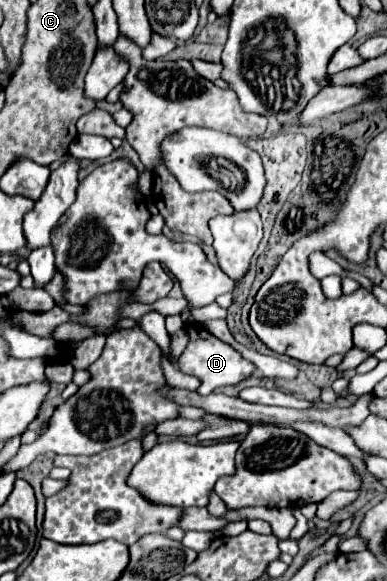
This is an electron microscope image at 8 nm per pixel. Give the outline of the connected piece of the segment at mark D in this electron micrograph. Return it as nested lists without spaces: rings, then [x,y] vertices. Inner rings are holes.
[[[187,324],[187,336],[189,336],[189,342],[183,350],[183,354],[179,356],[177,360],[177,366],[183,374],[191,374],[191,376],[197,376],[201,380],[201,386],[199,386],[199,392],[203,396],[215,392],[217,388],[221,386],[233,386],[233,384],[239,384],[243,382],[245,378],[249,378],[253,372],[255,372],[255,364],[245,360],[233,346],[229,346],[227,342],[219,340],[217,336],[209,334],[201,324]]]

